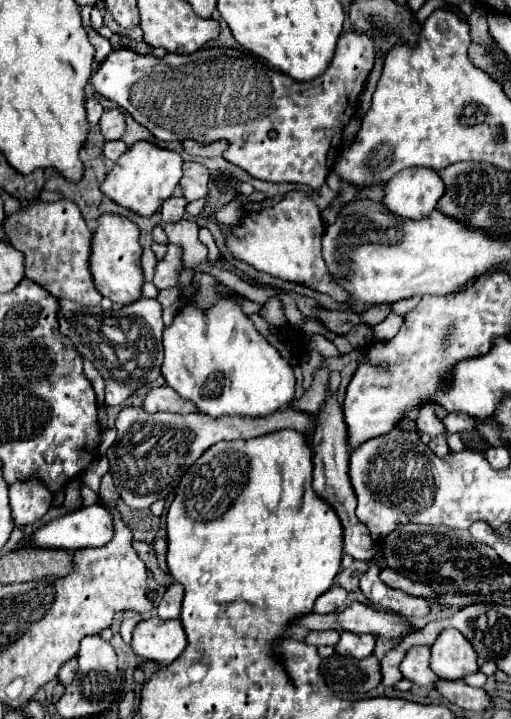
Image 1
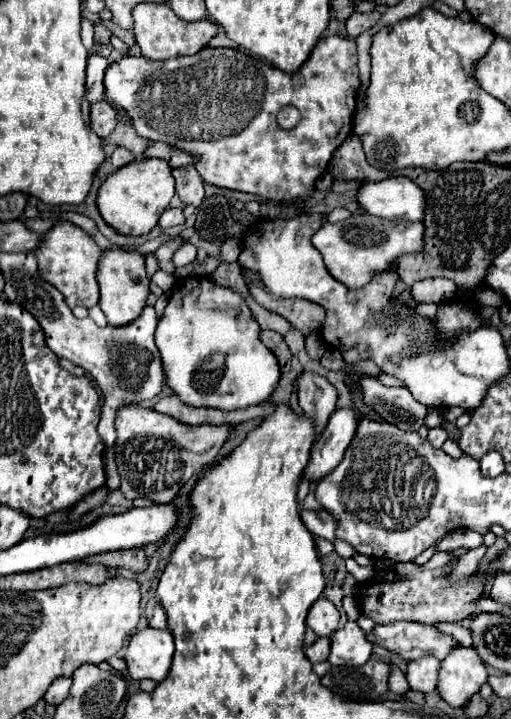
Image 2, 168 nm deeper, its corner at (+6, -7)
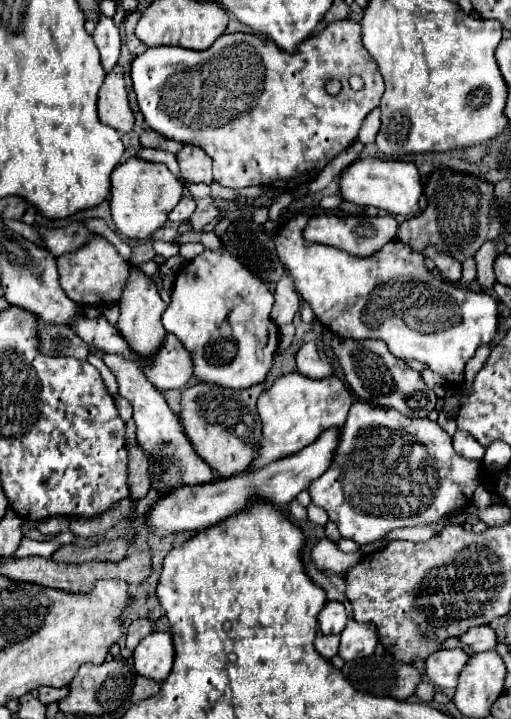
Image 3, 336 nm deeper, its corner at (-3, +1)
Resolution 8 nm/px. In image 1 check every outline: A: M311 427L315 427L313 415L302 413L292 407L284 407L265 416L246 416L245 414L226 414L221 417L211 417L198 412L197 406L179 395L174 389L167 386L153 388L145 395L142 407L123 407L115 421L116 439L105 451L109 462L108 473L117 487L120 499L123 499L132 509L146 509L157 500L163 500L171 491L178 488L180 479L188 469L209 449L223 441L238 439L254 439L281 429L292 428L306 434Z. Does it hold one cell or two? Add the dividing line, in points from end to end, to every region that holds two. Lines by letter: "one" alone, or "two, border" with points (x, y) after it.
A: two, border (142, 407), (149, 412), (197, 412)

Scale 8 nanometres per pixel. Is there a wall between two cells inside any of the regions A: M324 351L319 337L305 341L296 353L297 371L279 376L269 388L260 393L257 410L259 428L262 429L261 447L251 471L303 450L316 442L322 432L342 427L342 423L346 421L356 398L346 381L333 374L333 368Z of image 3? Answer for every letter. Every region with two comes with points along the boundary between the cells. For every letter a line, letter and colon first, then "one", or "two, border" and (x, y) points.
A: two, border (296, 371), (312, 378), (332, 375)

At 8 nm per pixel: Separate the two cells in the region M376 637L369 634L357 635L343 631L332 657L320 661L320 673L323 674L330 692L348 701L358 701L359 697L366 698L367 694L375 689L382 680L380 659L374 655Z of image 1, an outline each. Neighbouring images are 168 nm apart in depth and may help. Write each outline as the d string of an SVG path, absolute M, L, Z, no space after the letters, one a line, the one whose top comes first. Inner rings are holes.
M343 631L337 645L334 645L335 652L344 657L365 659L374 654L376 637L369 634L357 635L349 631Z
M334 653L332 657L320 661L323 674L330 692L348 701L366 698L382 680L380 659L374 654L365 659L355 659Z

